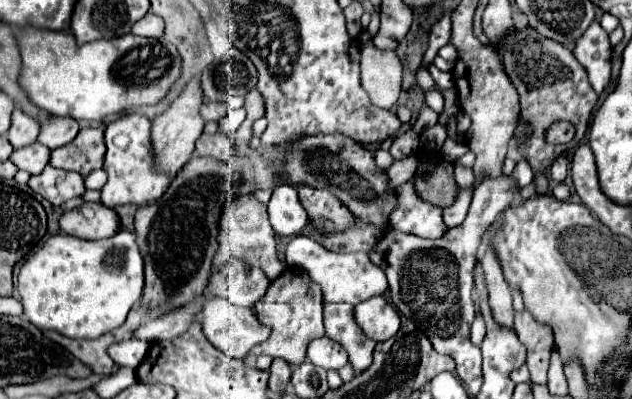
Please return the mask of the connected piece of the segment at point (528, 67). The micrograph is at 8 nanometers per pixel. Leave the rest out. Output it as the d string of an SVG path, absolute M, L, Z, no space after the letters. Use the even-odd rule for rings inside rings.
M525 27L523 31L511 31L503 37L503 47L499 47L499 57L503 63L503 69L511 83L515 85L519 99L521 99L521 119L531 125L531 133L519 141L517 149L523 153L525 161L529 161L533 173L535 173L535 193L549 193L549 179L547 169L549 165L571 147L577 147L587 131L591 113L597 105L597 93L591 89L587 81L585 69L579 65L575 55L563 47L561 43L543 37L533 27ZM555 121L571 121L577 129L573 141L565 145L549 145L545 143L545 129Z

